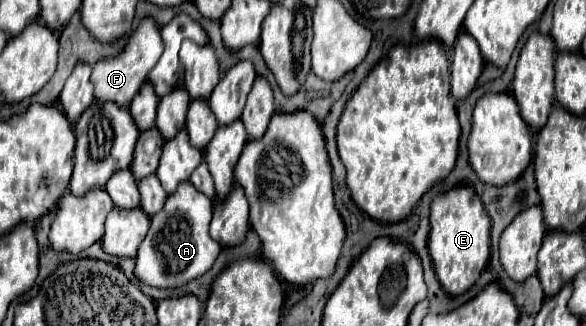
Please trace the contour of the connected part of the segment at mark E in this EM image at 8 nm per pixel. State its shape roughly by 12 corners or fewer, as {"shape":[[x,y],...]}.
{"shape":[[473,187],[431,203],[429,253],[449,295],[489,261],[489,215]]}

